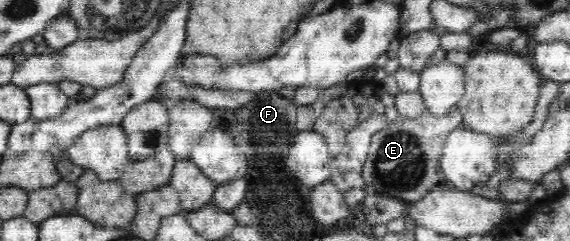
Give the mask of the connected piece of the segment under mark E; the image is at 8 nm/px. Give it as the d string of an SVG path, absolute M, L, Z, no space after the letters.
M457 107L443 117L434 116L428 110L416 118L398 117L371 140L370 152L362 168L366 191L417 202L435 188L444 186L446 179L440 167L442 151L447 134L459 126L462 126L462 113Z

